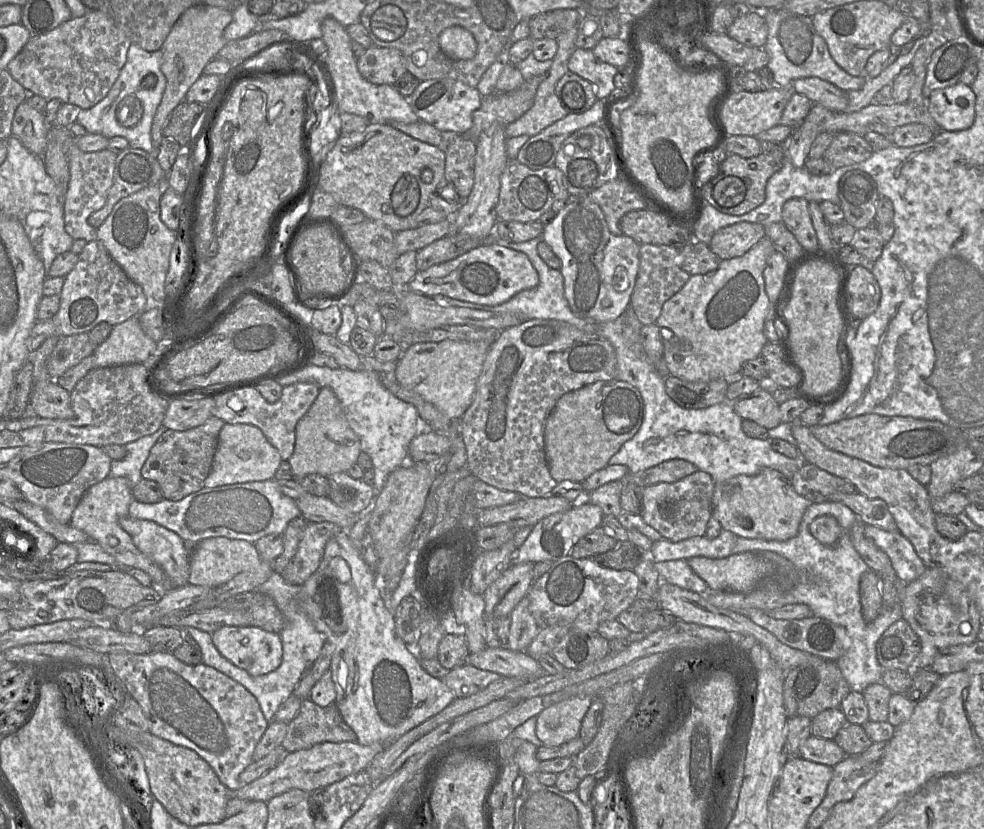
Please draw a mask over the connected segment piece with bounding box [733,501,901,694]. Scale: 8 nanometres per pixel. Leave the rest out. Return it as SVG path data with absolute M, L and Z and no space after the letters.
M840 502L811 503L805 510L794 537L785 541L738 537L733 554L772 551L787 558L798 569L808 574L808 583L800 584L792 591L794 596L792 603L806 604L813 616L828 619L845 629L851 644L836 663L850 690L863 694L870 684L881 682L884 669L876 656L876 642L891 624L901 619L900 606L897 604L894 608L884 608L882 604L882 610L875 620L867 623L863 619L859 592L860 579L870 569L853 547L847 532L843 532L833 545L820 543L809 532L809 524L822 515L833 516L843 531L848 531L857 521L857 515Z

